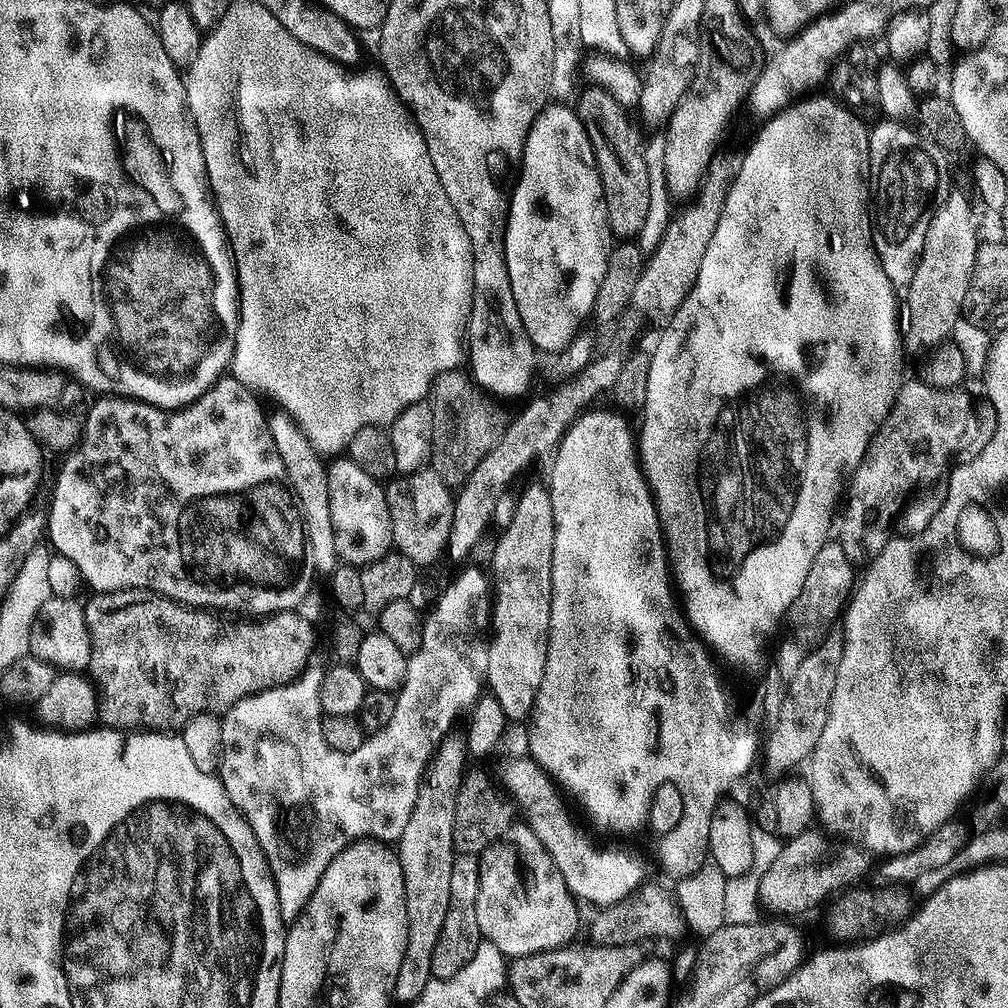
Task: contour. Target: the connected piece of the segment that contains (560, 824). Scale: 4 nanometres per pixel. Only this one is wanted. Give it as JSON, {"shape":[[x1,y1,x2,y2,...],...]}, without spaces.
{"shape":[[523,755,502,761,495,775,519,819,527,824,531,839,536,839,544,847,543,855,554,862,577,901,585,900,588,904,605,906,626,898,645,879,643,866,626,852,603,852,586,840,576,829,571,814,560,798,562,794,557,785,539,768,531,755]]}

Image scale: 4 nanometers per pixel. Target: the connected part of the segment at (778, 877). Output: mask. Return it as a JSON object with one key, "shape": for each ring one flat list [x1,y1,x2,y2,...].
{"shape":[[816,830,785,839,780,845,777,858,761,876,757,890,759,907,765,913,773,912,776,918,800,916,818,907,831,892,836,894,855,885,859,881,856,879,864,872,864,859,865,853,856,845,833,842,827,835]]}

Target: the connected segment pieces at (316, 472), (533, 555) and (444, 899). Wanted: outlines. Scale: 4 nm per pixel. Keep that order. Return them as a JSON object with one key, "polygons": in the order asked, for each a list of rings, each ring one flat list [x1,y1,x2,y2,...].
{"polygons":[[[280,412,274,414,268,416,268,429,276,443,278,458,282,458,282,466,286,466,292,493,296,495,300,506,307,555,311,563,313,560,316,564,325,564,325,569,331,570,337,567,338,557,334,546,334,526,330,522,330,490,325,457,310,446,310,442,293,420]],[[532,484,520,496,520,501,516,504,516,509,512,512,512,517,508,520,508,525,504,528,504,533,500,536,500,541,496,540,491,557,492,572,491,579,494,581,494,599,490,604,490,639,488,640,488,671,486,673,486,688,494,698,498,698,498,706,502,706,505,717,509,721,527,721,532,714,532,707,536,701,536,695,542,682,542,674,546,670,546,650,548,649,548,631,550,630,550,606,552,605,552,555,554,554,554,510,550,502,550,494,547,487]],[[459,730,449,732,437,744,432,759,424,770,414,810,410,814,410,822,406,822,406,830,402,830,398,841,398,855,406,890,408,941,402,954,402,966,398,966,394,993,397,1001,416,1000,418,994,428,985,428,981,433,979,430,958,434,956,434,942,438,942,438,934,442,932,446,906,450,906,450,870,454,855,452,846,454,798,458,794,458,786,469,764,467,735]]]}

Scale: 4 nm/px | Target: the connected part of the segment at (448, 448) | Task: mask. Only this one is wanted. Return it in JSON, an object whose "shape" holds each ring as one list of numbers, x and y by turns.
{"shape":[[464,370,443,372,432,379,426,402,432,407,432,454,430,467,450,486,467,482,474,474,474,466,490,454,506,427,495,399,485,392]]}

